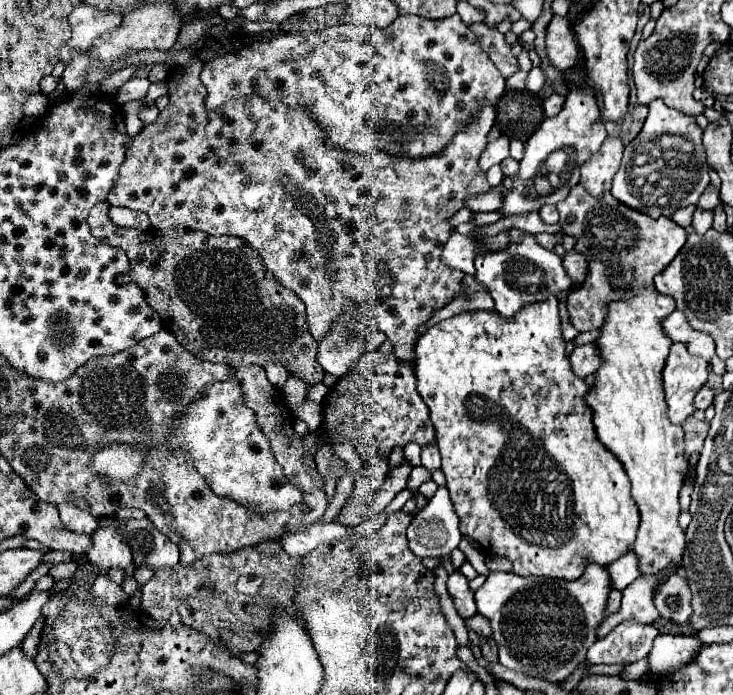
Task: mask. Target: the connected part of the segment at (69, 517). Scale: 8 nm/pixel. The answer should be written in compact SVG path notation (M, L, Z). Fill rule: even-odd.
M61 505L59 513L61 513L63 527L73 531L73 533L87 533L87 535L91 535L97 529L97 517L77 509L75 505Z

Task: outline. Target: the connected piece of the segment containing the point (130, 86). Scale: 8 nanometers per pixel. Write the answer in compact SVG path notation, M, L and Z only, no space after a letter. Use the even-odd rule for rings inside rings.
M131 77L119 91L117 91L117 101L119 103L127 103L133 99L143 99L147 95L149 89L149 79L145 77Z

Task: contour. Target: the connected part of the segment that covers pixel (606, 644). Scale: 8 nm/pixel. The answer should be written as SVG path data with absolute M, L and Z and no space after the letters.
M637 621L619 623L607 637L589 647L585 665L593 663L635 663L653 647L653 639L659 635L655 625L641 625Z

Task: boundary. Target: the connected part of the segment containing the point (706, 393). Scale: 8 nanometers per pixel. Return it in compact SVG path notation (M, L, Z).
M703 387L697 393L697 397L695 397L695 405L697 405L697 409L703 409L705 411L709 405L713 405L713 399L715 399L715 391L709 389L709 387Z

